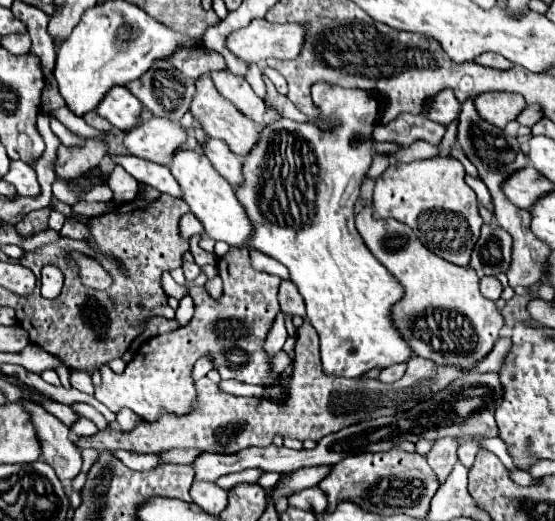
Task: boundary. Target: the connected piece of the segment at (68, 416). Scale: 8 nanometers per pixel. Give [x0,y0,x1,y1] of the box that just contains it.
[31,394,79,426]

